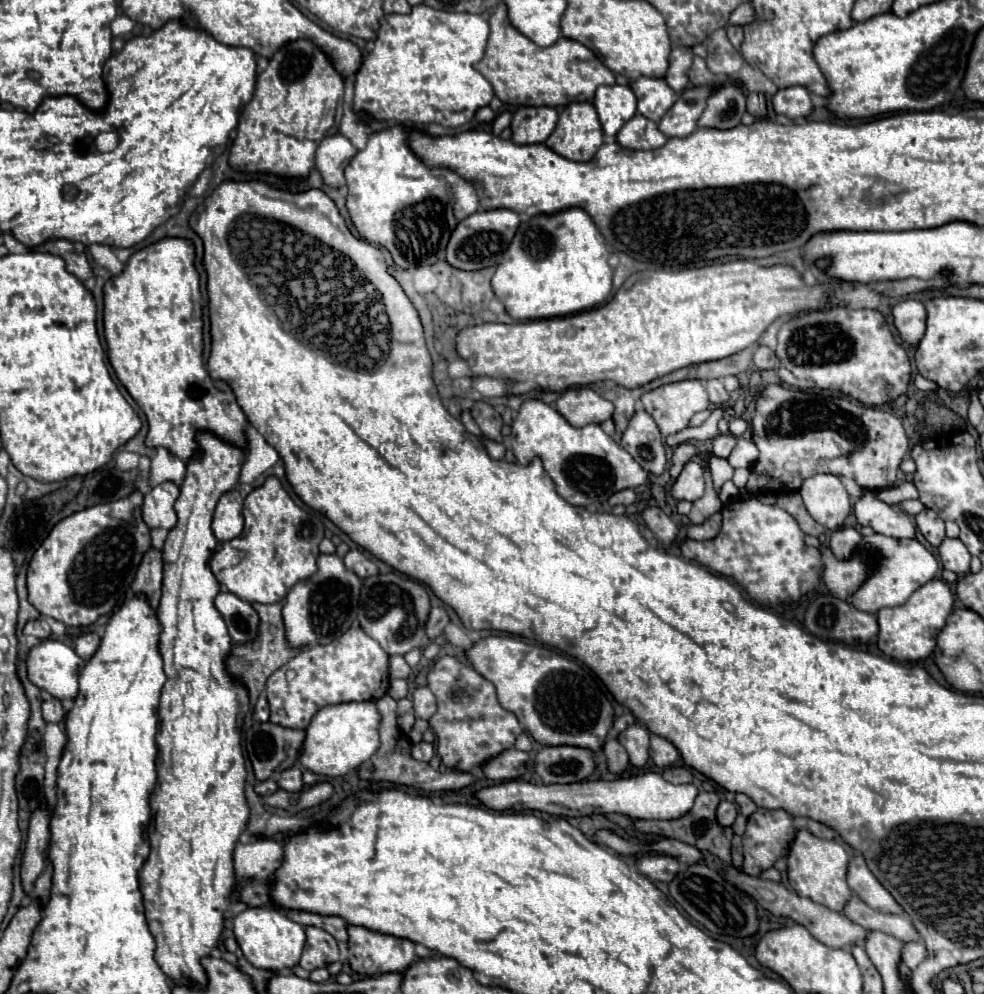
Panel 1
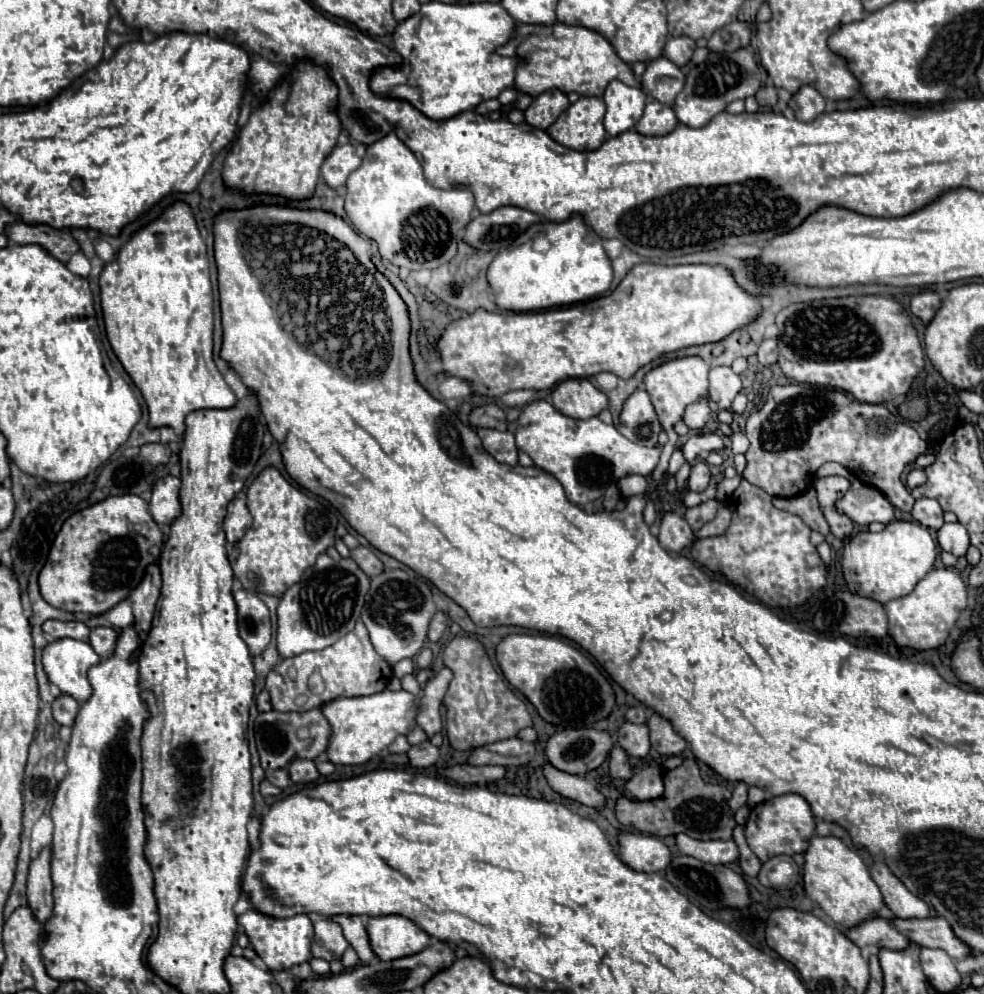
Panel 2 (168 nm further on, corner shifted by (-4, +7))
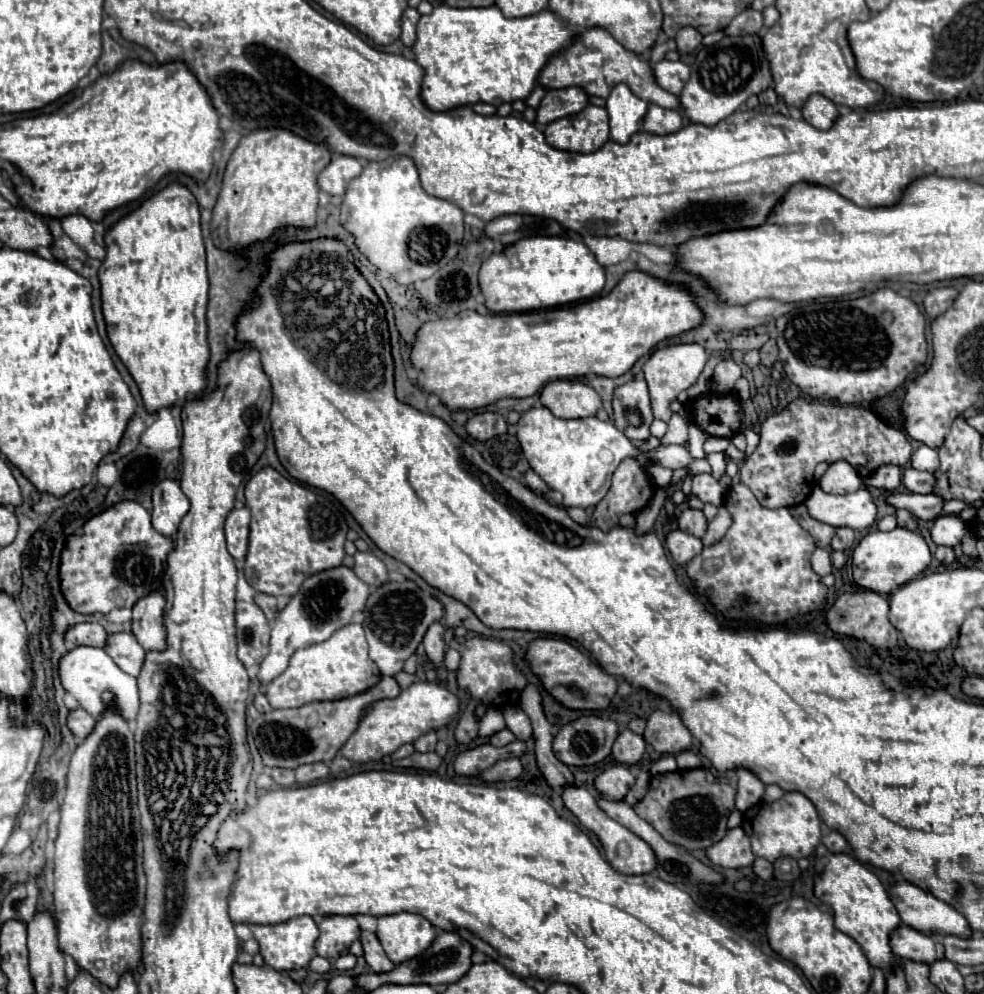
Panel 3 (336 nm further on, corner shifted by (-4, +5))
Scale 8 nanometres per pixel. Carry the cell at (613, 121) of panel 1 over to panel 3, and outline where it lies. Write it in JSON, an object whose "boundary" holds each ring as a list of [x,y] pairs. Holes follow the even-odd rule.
{"boundary":[[[620,83],[612,89],[606,111],[610,115],[610,137],[616,143],[628,143],[628,139],[640,131],[642,119],[648,111],[648,103],[636,97],[628,85]]]}

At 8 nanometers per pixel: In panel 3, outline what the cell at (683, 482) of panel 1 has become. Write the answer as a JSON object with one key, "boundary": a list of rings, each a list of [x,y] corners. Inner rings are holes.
{"boundary":[[[706,473],[692,477],[692,495],[696,495],[700,501],[712,503],[718,507],[724,503],[724,493],[726,489],[720,485],[716,477],[706,475]]]}

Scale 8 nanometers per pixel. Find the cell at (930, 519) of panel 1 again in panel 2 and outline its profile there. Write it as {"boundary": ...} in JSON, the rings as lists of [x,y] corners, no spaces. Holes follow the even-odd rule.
{"boundary":[[[918,499],[912,509],[912,517],[930,529],[940,529],[944,525],[944,511],[936,499]]]}

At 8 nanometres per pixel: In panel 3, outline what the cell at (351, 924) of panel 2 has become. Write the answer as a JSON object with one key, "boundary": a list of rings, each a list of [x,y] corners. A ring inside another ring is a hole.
{"boundary":[[[362,931],[360,933],[360,941],[364,945],[364,957],[366,957],[366,963],[372,967],[374,973],[388,973],[392,971],[396,965],[388,959],[388,955],[384,953],[378,937],[370,931]]]}

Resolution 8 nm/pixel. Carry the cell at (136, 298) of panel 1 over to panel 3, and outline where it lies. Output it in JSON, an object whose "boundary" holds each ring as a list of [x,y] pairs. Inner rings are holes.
{"boundary":[[[170,183],[148,197],[138,209],[116,221],[106,231],[104,243],[106,259],[102,261],[98,277],[102,283],[102,311],[108,337],[116,355],[140,387],[146,409],[156,413],[162,407],[184,403],[188,395],[202,395],[210,351],[206,341],[208,277],[198,201],[186,185]]]}

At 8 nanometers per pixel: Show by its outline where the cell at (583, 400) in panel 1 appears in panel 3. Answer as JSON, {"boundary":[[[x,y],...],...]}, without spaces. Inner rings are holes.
{"boundary":[[[558,379],[544,385],[540,403],[560,419],[592,417],[600,407],[600,395],[578,379]]]}

